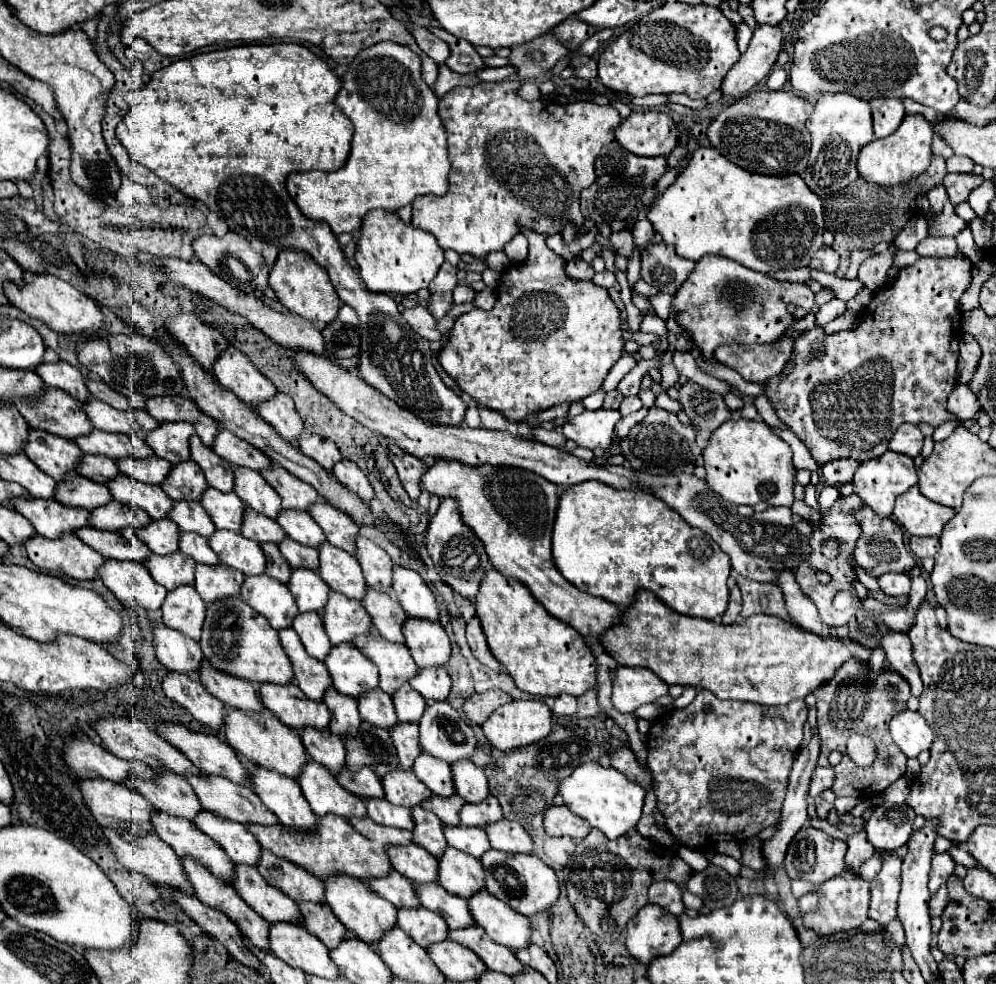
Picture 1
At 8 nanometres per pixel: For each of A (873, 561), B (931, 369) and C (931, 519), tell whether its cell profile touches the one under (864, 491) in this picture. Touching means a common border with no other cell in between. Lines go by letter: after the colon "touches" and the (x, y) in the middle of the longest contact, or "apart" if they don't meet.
A: touches (877, 513)
B: touches (874, 458)
C: touches (899, 495)

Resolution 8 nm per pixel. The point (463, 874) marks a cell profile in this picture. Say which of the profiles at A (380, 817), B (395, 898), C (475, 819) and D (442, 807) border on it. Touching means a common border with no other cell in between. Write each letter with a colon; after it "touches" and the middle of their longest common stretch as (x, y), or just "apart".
A: apart
B: apart
C: apart
D: apart

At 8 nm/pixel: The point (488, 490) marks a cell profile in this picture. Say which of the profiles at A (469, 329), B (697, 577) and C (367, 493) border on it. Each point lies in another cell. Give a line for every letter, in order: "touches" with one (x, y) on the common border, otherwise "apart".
A: apart
B: touches (560, 571)
C: apart

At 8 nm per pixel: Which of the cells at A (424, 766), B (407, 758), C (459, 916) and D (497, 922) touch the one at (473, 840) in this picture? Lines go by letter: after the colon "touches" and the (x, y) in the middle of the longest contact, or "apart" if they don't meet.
A: apart
B: apart
C: apart
D: apart

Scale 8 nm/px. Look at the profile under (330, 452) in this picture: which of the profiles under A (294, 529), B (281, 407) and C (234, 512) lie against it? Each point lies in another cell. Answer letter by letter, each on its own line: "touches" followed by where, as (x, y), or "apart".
A: apart
B: touches (300, 436)
C: apart

